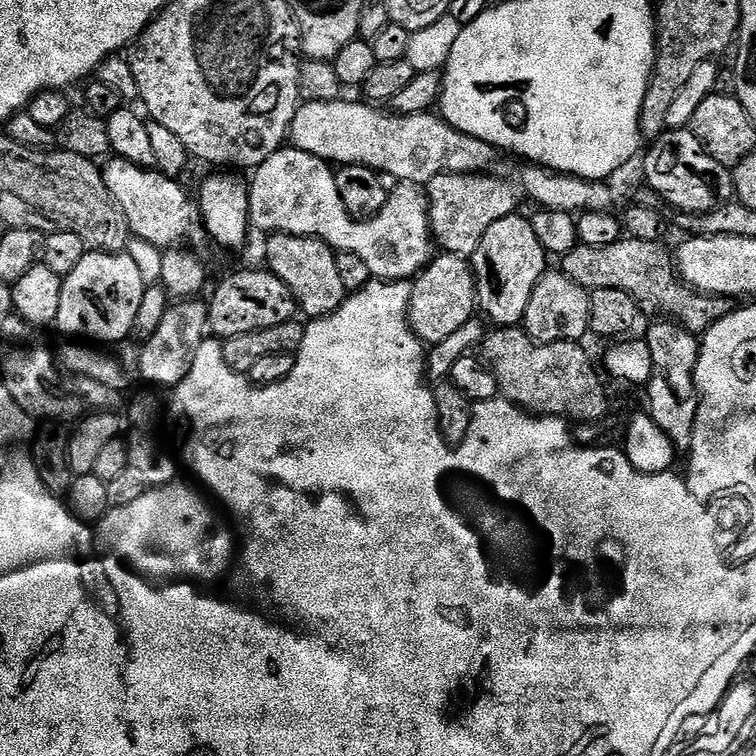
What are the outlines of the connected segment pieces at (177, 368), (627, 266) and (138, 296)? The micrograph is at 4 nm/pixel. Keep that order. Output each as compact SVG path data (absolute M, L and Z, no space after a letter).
M203 299L182 300L173 303L166 310L166 318L158 325L158 330L143 341L139 349L138 376L148 384L157 384L160 388L175 389L190 374L194 358L198 358L198 346L209 335L208 306Z
M622 238L614 242L614 246L586 246L580 244L574 250L570 250L562 257L562 271L565 272L578 286L589 290L624 290L638 302L641 313L645 317L663 318L665 321L678 324L685 328L690 335L697 338L703 337L705 332L714 326L714 322L722 322L734 310L734 304L727 296L707 296L704 292L698 292L685 284L678 275L677 265L674 263L674 256L664 249L665 245L661 242L642 242L631 238Z
M89 251L88 255L82 258L82 262L74 266L69 276L63 277L63 282L62 302L58 306L55 327L61 328L68 338L83 338L85 341L95 342L100 346L112 346L108 344L119 345L124 342L119 342L119 340L133 335L134 318L138 318L138 306L142 306L145 284L141 271L138 270L138 265L132 257L119 252Z

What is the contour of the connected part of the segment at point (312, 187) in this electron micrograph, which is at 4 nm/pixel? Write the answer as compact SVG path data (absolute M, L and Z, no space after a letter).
M285 146L278 149L266 162L251 173L250 210L251 227L263 234L285 232L291 236L313 236L324 240L337 253L356 254L369 267L371 275L377 280L412 280L428 267L434 256L434 237L432 223L428 217L428 197L423 191L412 186L400 186L391 193L382 210L369 220L356 220L346 210L342 194L338 194L338 182L333 165L314 154Z

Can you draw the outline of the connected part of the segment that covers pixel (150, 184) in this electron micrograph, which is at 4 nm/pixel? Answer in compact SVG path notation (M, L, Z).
M120 157L109 159L102 168L106 190L114 194L118 206L122 206L122 214L126 214L126 222L130 226L133 237L144 239L161 250L174 248L185 243L184 239L192 240L202 232L202 221L197 201L183 188L179 179L172 179L151 168L139 168L134 162L126 162Z

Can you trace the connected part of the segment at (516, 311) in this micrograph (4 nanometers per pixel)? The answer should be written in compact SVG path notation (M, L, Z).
M520 215L494 222L494 226L482 234L478 250L470 257L472 275L476 277L476 303L483 319L496 328L515 328L523 321L534 286L538 286L550 268L550 257L542 242L538 242L531 219Z

